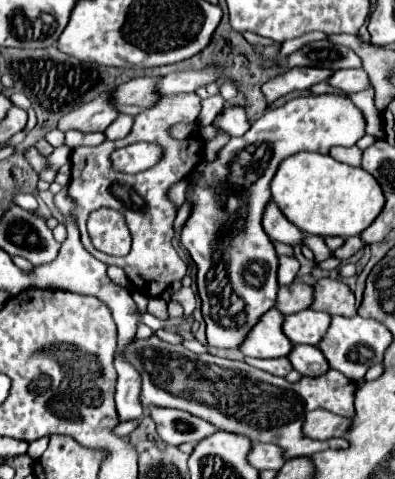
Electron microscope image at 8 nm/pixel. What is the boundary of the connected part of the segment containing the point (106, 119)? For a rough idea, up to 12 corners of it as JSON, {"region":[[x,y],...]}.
{"region":[[110,94],[72,110],[58,130],[102,132],[118,112]]}

